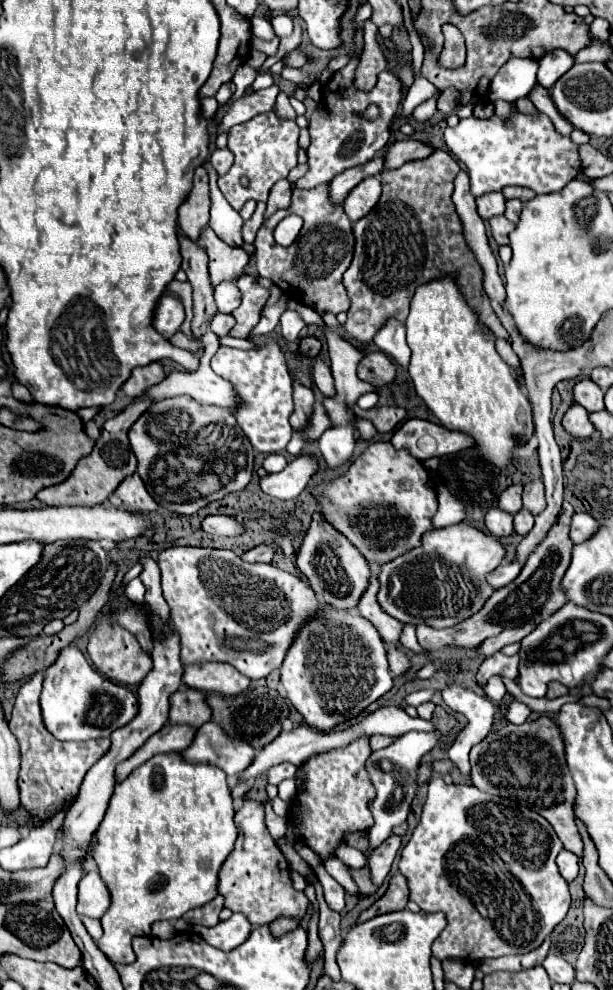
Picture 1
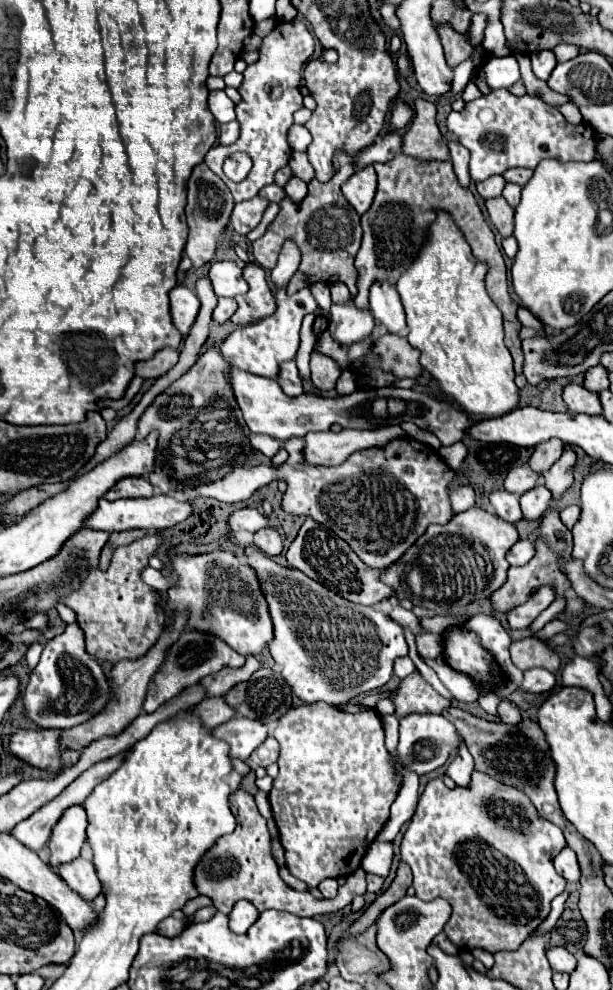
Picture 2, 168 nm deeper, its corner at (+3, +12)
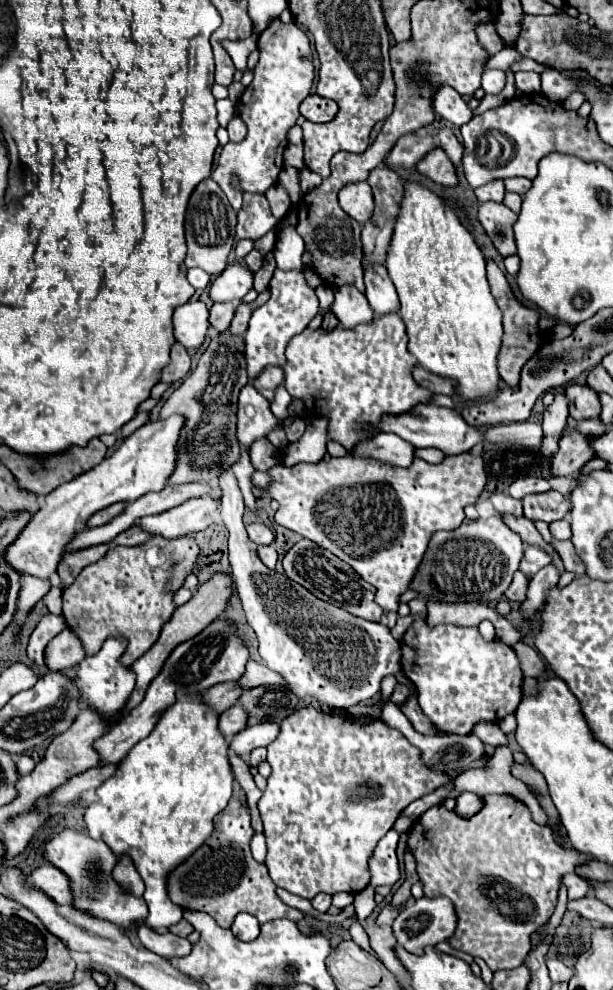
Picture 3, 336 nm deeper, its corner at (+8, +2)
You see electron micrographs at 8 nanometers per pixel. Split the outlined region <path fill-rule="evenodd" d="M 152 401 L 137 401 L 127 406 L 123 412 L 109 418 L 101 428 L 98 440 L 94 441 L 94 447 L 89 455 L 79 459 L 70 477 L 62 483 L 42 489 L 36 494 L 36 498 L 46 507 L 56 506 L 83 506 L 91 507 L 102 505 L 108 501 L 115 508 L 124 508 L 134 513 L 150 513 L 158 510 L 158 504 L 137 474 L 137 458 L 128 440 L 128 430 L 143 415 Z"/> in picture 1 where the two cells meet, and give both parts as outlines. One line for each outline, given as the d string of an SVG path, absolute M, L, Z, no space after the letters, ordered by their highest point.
M145 400L131 403L123 412L119 412L116 416L107 419L100 430L101 434L98 440L94 441L92 452L84 456L83 459L78 460L74 471L71 471L70 477L60 484L42 489L36 494L36 498L44 503L46 507L91 507L102 505L105 501L108 501L109 496L122 483L122 480L136 472L137 458L128 440L128 430L139 416L142 416L143 412L150 408L152 403L152 401Z
M137 471L122 480L122 483L109 496L108 503L115 508L124 508L138 514L158 510L157 502L147 492Z

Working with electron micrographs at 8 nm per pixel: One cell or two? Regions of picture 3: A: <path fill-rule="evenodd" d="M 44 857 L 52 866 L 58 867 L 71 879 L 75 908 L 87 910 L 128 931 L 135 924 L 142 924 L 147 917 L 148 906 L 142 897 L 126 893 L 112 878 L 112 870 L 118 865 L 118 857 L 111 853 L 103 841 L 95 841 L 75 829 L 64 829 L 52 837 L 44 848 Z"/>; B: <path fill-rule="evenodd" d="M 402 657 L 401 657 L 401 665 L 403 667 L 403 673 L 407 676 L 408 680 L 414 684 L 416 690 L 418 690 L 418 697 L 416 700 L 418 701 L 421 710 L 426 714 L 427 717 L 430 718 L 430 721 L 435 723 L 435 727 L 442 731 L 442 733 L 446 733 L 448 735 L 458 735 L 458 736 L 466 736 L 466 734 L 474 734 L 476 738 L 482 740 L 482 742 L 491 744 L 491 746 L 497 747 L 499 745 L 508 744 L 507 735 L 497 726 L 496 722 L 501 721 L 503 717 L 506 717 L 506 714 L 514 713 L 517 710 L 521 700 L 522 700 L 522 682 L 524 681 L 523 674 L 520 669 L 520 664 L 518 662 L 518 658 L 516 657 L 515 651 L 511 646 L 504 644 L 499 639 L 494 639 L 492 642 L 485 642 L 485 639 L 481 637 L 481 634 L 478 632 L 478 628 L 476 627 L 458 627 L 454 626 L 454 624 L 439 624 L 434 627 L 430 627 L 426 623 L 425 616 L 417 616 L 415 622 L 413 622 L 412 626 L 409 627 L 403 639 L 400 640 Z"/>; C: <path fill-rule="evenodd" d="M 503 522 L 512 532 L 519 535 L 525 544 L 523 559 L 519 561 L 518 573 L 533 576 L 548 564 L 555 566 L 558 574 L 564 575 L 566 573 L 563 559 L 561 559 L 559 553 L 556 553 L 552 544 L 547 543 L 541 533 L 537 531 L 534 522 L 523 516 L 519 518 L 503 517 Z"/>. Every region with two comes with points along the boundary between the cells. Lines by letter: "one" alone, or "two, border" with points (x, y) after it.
A: one
B: two, border (495, 723), (493, 721), (479, 720), (471, 728), (472, 732)
C: two, border (525, 544), (535, 545), (542, 549), (551, 559), (551, 563)

